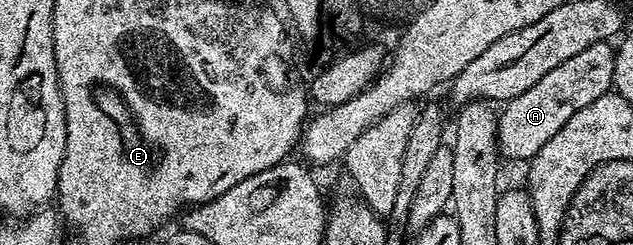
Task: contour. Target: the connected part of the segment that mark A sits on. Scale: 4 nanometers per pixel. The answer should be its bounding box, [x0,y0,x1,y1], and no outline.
[497,41,615,163]

